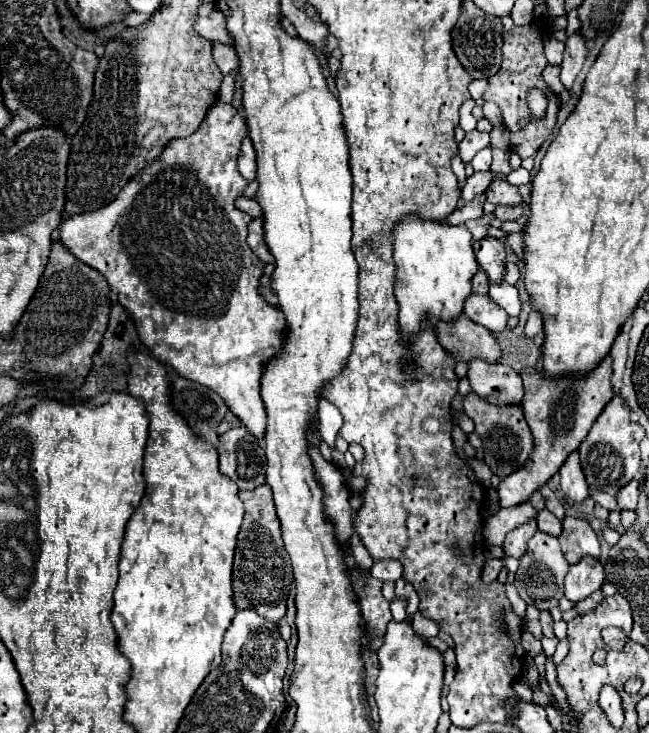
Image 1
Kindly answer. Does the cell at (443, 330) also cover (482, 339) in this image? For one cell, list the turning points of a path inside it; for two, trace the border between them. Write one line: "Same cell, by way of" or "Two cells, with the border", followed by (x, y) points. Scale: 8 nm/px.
Same cell, by way of (483, 340)

